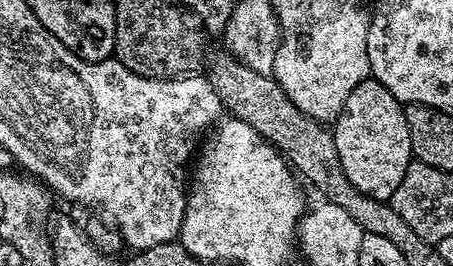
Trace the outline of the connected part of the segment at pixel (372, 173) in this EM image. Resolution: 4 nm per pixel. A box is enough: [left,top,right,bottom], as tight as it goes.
[331,81,414,202]

